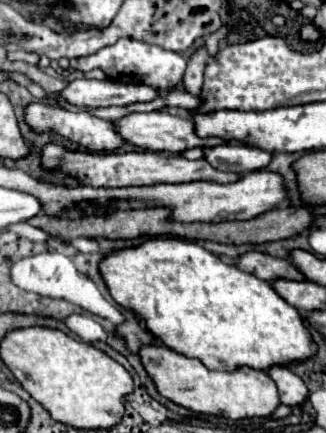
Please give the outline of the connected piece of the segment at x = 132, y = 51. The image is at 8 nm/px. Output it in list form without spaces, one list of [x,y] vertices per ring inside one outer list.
[[[124,37],[124,39],[116,41],[114,45],[102,47],[94,55],[72,59],[70,65],[78,71],[102,69],[108,77],[134,77],[138,83],[150,85],[158,91],[168,91],[168,89],[174,89],[182,81],[182,75],[186,69],[186,59],[182,55],[178,55],[176,51],[168,51],[164,47],[158,47],[158,45],[148,45],[144,41]]]

